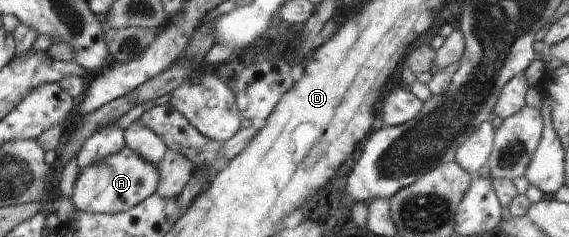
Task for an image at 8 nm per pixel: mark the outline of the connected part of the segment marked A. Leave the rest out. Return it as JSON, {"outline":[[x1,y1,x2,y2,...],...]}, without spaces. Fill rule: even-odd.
{"outline":[[125,146,121,152,80,170,71,200,75,209,81,213,123,213,156,193,157,186,158,166,145,162,139,154,133,153]]}

